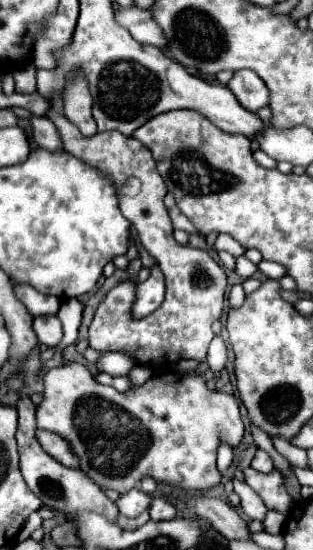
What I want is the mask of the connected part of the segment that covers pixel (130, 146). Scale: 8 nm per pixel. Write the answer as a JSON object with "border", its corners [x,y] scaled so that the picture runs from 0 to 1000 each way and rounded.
{"border":[[[153,202],[153,213],[185,231],[204,271],[236,285],[262,289],[275,300],[307,304],[332,322],[345,322],[371,344],[377,380],[422,405],[454,449],[498,471],[511,493],[530,504],[530,540],[524,551],[460,580],[422,584],[415,547],[428,545],[435,515],[396,511],[345,529],[339,544],[307,562],[300,584],[288,591],[288,631],[313,638],[383,638],[422,645],[454,664],[550,660],[569,653],[652,656],[665,627],[684,613],[677,587],[703,580],[722,533],[716,489],[645,453],[562,442],[550,427],[550,405],[524,376],[530,340],[498,311],[498,293],[479,275],[428,249],[403,249],[383,238],[307,242],[300,249],[268,249],[256,238],[198,209]]]}

